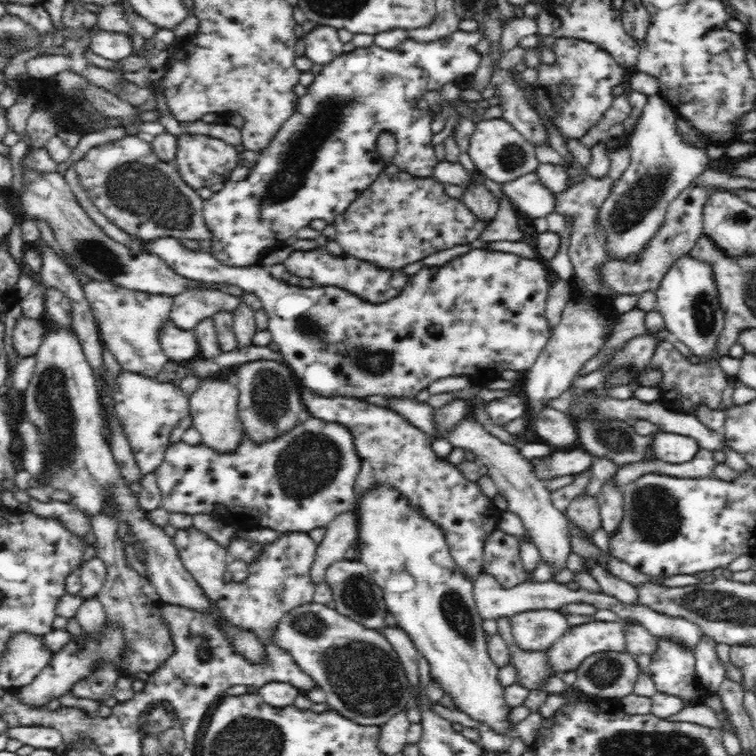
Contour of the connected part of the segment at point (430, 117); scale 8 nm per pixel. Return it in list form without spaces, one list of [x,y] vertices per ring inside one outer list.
[[[461,29],[451,32],[448,36],[430,42],[422,42],[406,36],[399,44],[358,44],[356,48],[350,48],[350,52],[342,52],[340,56],[334,57],[329,64],[324,65],[322,72],[306,84],[306,95],[296,96],[294,114],[290,115],[278,129],[276,136],[272,138],[268,148],[258,152],[258,160],[249,165],[249,173],[246,179],[236,181],[226,181],[224,187],[206,200],[203,205],[203,217],[206,226],[212,231],[212,246],[207,251],[212,256],[229,265],[256,265],[260,264],[262,258],[270,250],[281,246],[284,241],[291,236],[296,236],[296,232],[304,226],[309,226],[310,221],[315,218],[326,220],[328,224],[333,224],[336,216],[340,216],[359,194],[374,180],[378,178],[378,172],[382,170],[382,158],[377,151],[378,136],[382,132],[392,132],[397,141],[397,149],[393,158],[393,163],[402,171],[410,173],[412,176],[422,176],[422,178],[432,177],[438,164],[438,156],[434,153],[434,112],[431,111],[430,104],[425,100],[425,93],[440,91],[445,84],[453,82],[456,78],[464,76],[474,76],[479,64],[482,64],[480,54],[474,49],[476,44],[482,39],[482,34],[478,31],[467,32]]]

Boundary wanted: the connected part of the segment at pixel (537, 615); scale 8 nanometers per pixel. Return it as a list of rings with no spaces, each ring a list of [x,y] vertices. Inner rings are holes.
[[[548,609],[514,614],[510,626],[514,643],[530,651],[548,651],[570,628],[563,614]]]

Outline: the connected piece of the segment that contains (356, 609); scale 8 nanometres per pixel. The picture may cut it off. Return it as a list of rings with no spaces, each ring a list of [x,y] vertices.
[[[340,560],[326,570],[325,582],[329,584],[332,590],[334,604],[336,605],[335,610],[339,614],[357,621],[366,629],[378,631],[387,626],[385,617],[389,611],[383,599],[382,590],[378,587],[370,572],[367,571],[364,563],[357,560]]]

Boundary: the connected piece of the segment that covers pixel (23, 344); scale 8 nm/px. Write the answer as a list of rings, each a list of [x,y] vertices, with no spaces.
[[[21,316],[13,330],[14,349],[17,351],[18,358],[35,356],[39,344],[42,344],[44,333],[43,318],[34,319]]]

